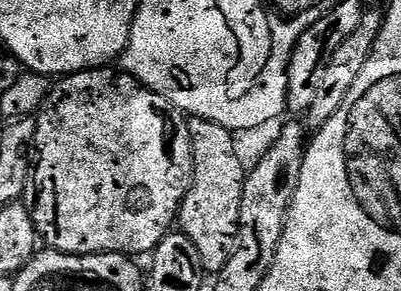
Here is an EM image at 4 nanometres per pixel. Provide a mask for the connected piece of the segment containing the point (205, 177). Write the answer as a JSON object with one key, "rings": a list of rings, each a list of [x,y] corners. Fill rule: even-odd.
{"rings":[[[210,119],[189,120],[192,149],[194,150],[194,180],[178,210],[177,226],[181,234],[196,245],[206,273],[217,273],[228,265],[238,245],[240,225],[240,201],[246,184],[247,168],[242,168],[235,136],[226,127],[216,125]]]}

